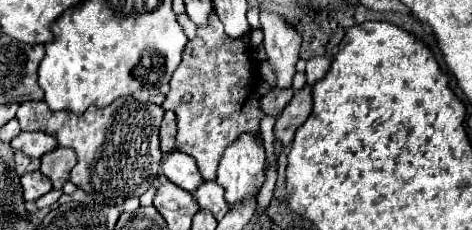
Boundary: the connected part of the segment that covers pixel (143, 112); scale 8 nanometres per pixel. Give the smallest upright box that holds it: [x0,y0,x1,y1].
[18,97,164,207]

